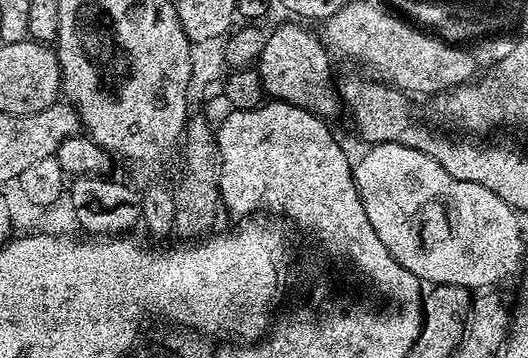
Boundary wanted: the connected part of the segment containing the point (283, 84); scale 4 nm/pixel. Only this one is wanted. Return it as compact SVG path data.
M304 24L281 25L265 38L265 46L255 66L266 94L272 100L286 101L295 107L303 107L322 119L330 119L339 109L339 93L333 89L333 77L329 74L331 54L316 32L304 29Z

